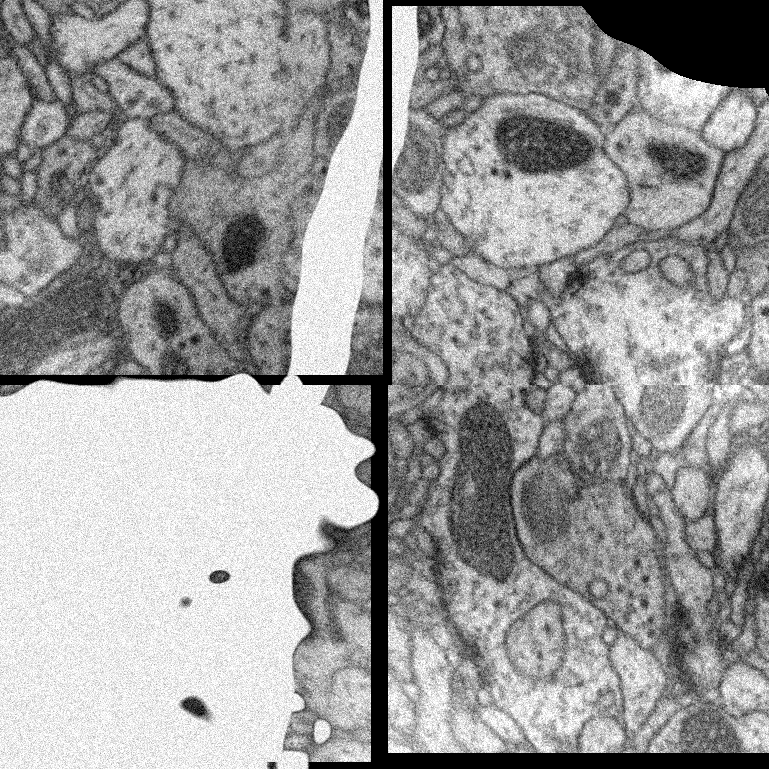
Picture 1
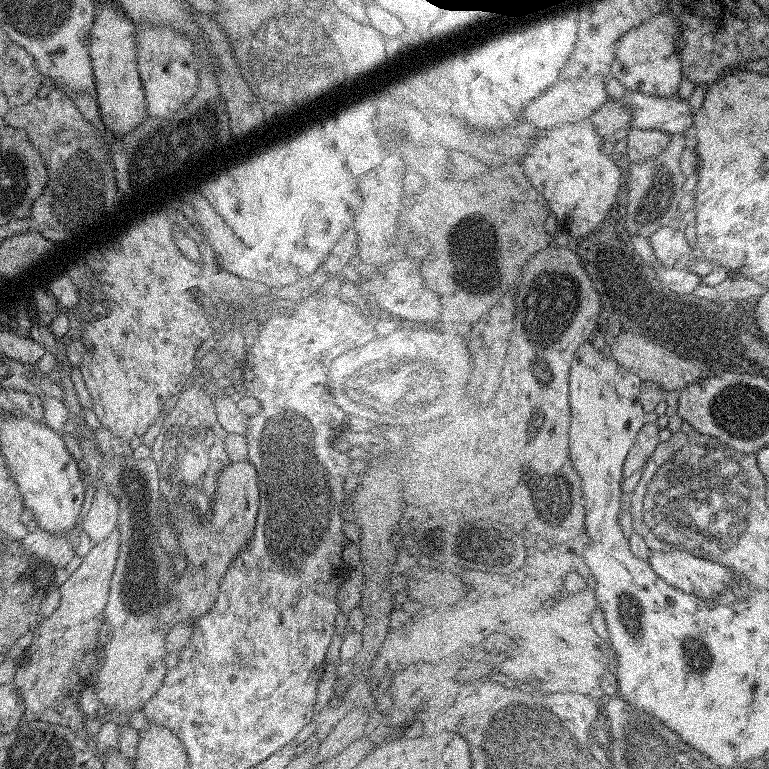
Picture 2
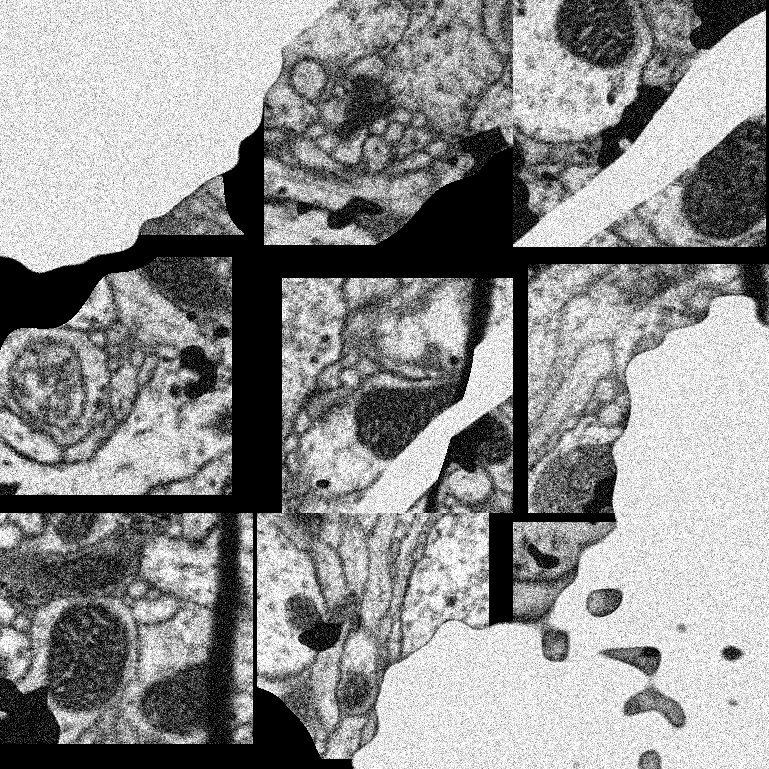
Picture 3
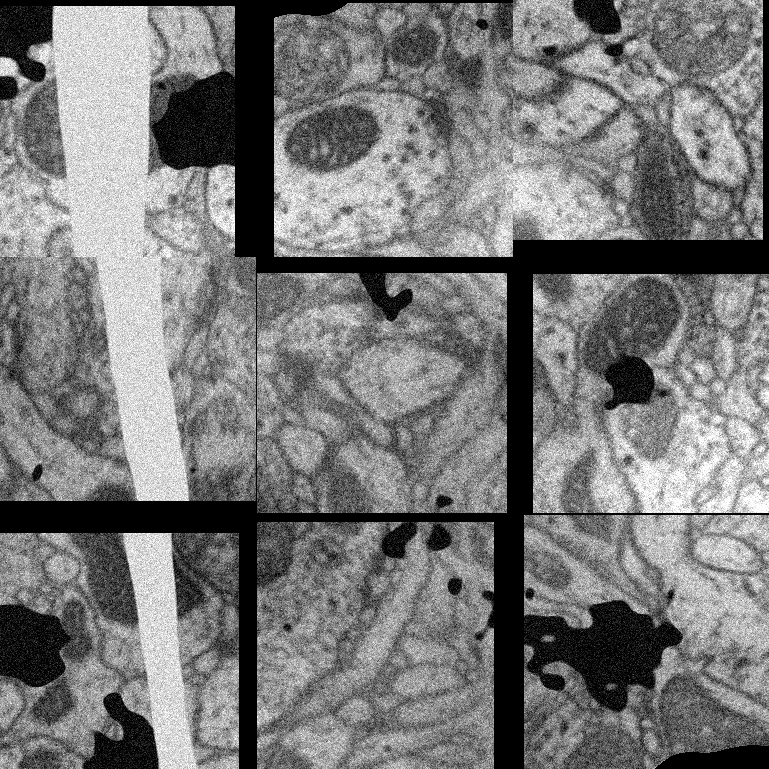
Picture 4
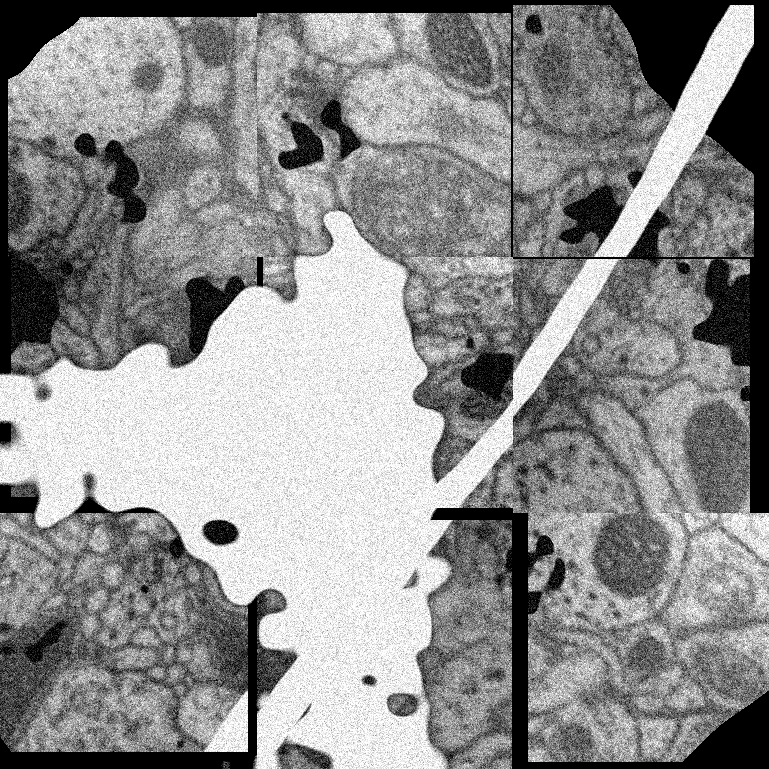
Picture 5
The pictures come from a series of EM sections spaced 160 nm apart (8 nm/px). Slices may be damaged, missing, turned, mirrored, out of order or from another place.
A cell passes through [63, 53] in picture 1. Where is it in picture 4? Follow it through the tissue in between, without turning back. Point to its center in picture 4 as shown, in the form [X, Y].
[703, 127]

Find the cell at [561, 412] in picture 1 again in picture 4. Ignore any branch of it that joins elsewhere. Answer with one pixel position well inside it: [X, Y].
[304, 452]

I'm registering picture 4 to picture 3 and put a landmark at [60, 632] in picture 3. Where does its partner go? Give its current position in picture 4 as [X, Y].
[654, 346]

